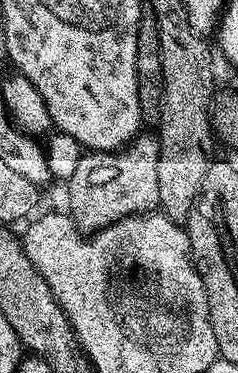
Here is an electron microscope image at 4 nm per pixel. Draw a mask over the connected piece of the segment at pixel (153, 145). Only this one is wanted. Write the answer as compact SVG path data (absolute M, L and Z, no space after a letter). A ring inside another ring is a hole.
M139 134L130 144L113 152L88 151L83 154L77 162L77 170L65 180L66 207L77 227L90 234L126 216L156 211L159 208L158 161L159 138L155 134Z

